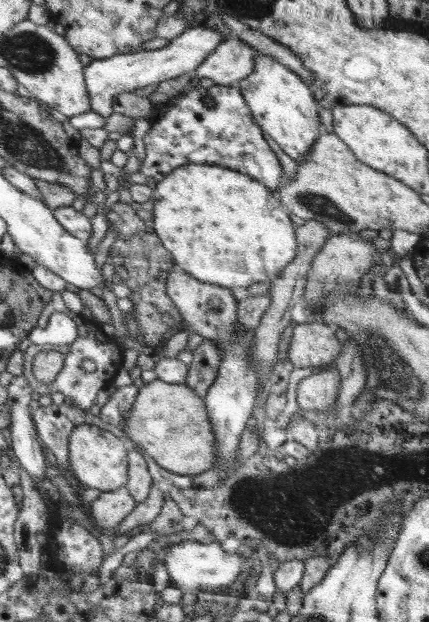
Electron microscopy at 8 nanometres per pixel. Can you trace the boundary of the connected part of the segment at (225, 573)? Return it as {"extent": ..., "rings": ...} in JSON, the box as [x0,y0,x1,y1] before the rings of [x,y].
{"extent":[161,541,244,595],"rings":[[[184,541],[180,544],[168,545],[171,547],[170,554],[161,553],[165,560],[165,566],[170,574],[170,583],[183,594],[192,593],[193,595],[200,595],[208,592],[206,589],[233,589],[235,587],[236,578],[242,566],[244,565],[244,557],[238,554],[229,554],[222,549],[218,541],[203,544],[202,542]]]}

